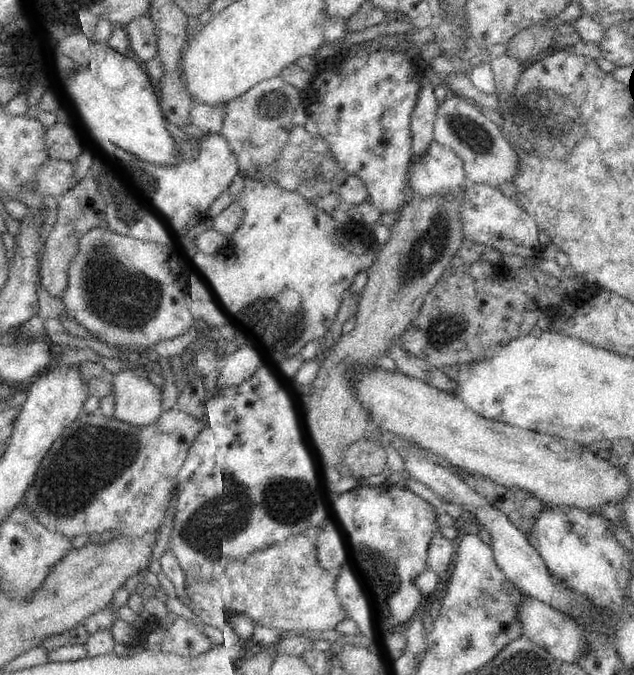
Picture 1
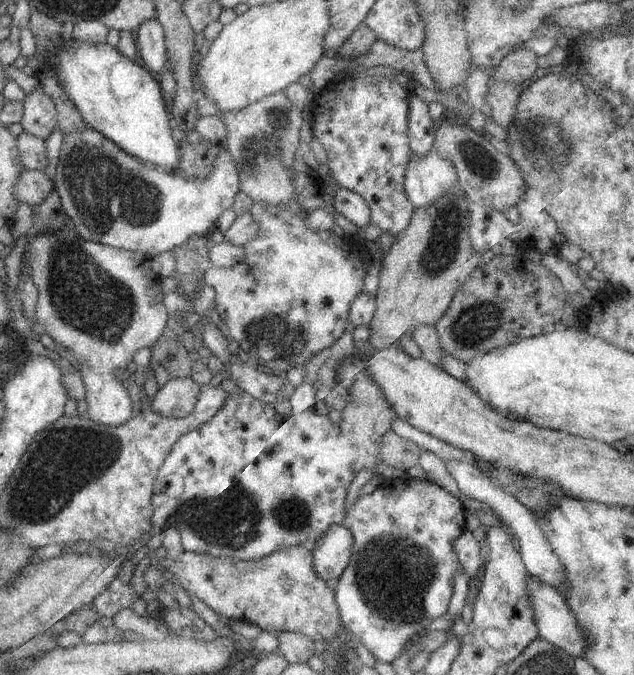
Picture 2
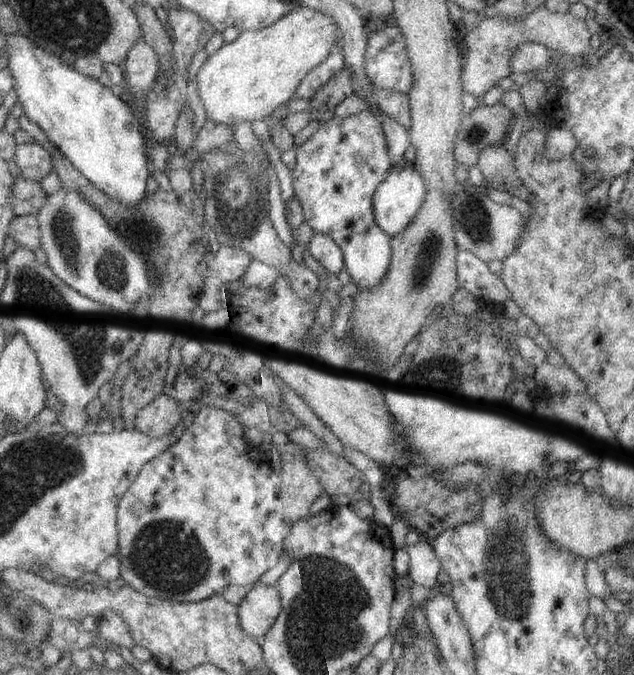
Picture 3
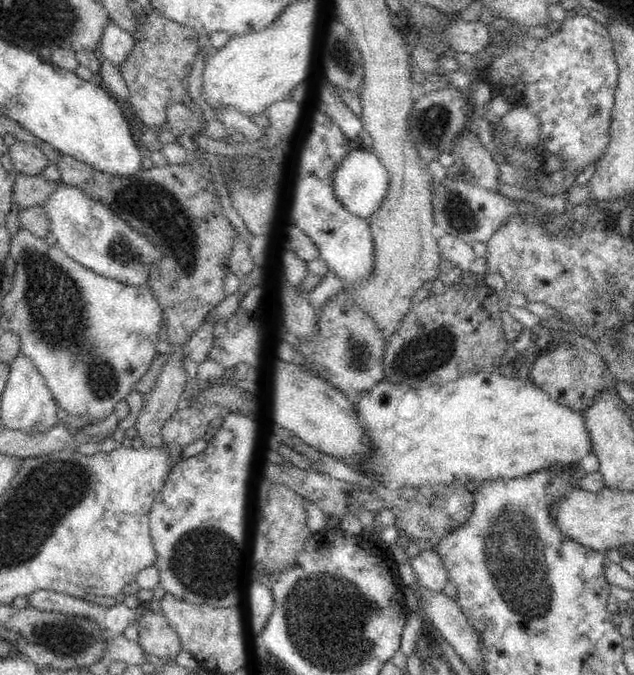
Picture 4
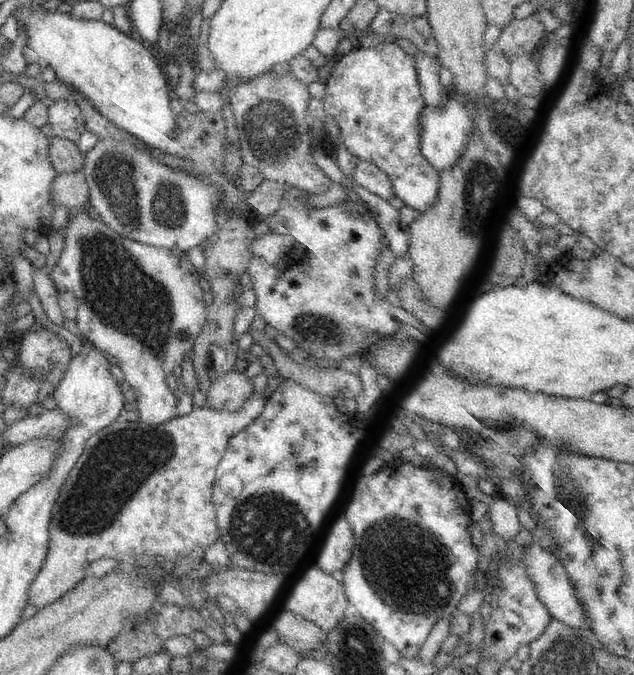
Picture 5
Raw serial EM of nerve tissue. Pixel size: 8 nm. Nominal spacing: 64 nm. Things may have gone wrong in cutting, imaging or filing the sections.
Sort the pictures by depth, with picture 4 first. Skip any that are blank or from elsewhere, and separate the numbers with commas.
4, 3, 5, 2, 1

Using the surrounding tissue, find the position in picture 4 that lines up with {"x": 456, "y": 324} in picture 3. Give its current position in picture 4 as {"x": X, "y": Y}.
{"x": 443, "y": 301}

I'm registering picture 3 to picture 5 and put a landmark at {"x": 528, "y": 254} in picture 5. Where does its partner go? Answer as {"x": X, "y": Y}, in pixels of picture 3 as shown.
{"x": 507, "y": 377}

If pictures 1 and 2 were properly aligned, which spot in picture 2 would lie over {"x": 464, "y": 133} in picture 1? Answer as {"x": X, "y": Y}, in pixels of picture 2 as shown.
{"x": 460, "y": 151}

